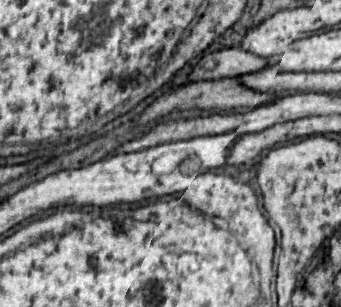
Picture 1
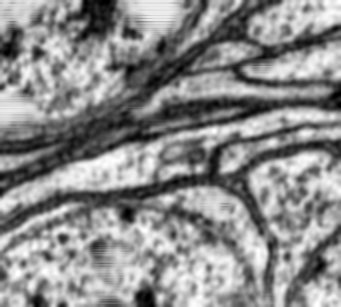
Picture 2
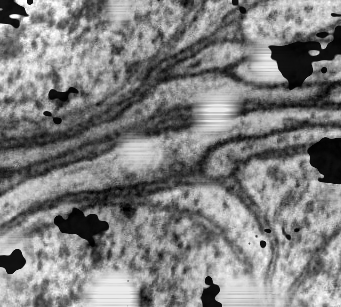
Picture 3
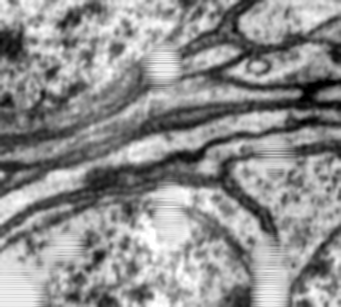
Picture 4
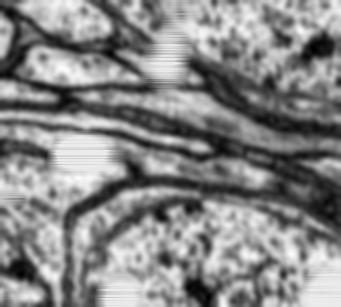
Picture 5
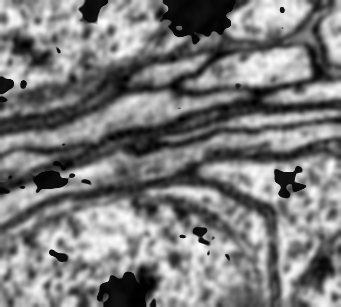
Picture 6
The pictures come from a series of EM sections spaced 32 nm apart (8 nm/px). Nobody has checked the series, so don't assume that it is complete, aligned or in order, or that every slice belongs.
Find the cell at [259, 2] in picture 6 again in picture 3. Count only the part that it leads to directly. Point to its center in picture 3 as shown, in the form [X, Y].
[277, 23]

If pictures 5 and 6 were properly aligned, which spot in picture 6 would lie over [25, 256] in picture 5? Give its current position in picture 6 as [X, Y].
[315, 256]

